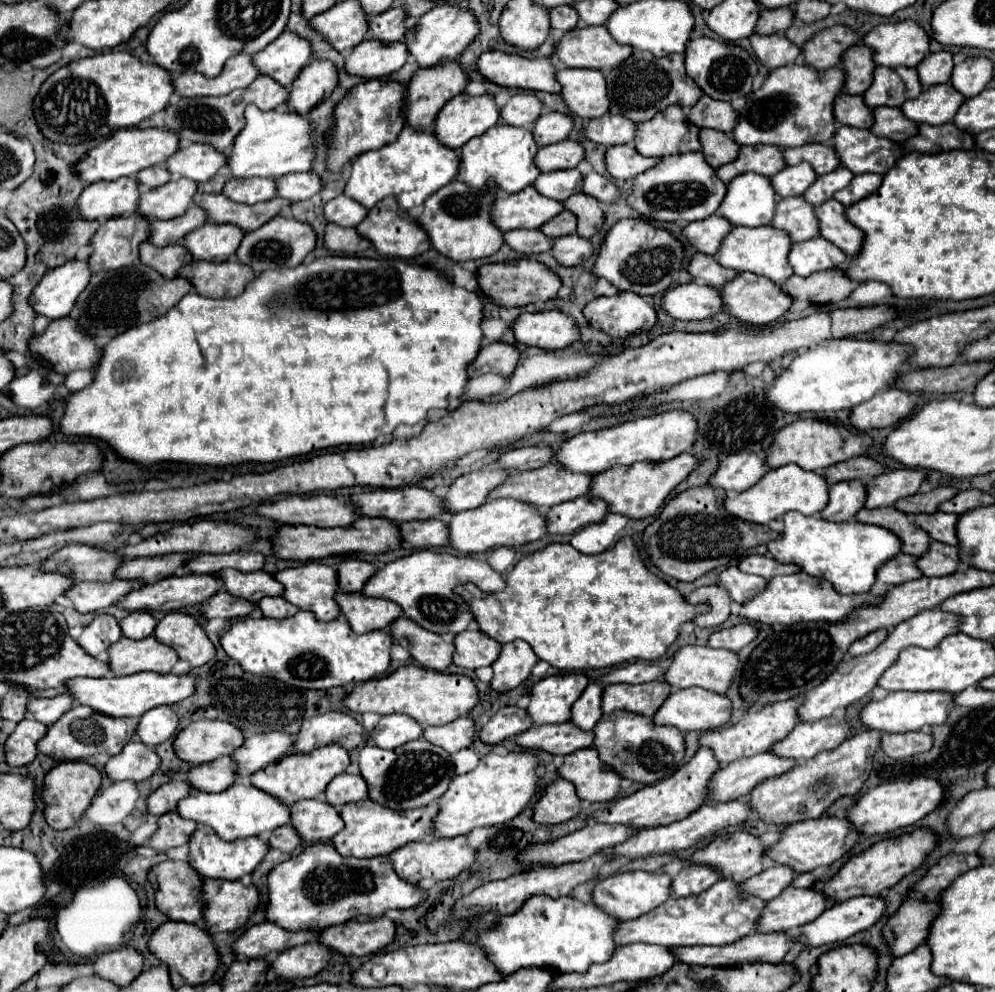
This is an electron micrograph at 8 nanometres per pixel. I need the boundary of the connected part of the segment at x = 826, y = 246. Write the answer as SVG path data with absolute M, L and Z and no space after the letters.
M814 237L802 243L794 243L788 259L794 267L794 275L806 277L816 271L840 267L846 259L846 253L842 253L834 243L826 241L824 237Z

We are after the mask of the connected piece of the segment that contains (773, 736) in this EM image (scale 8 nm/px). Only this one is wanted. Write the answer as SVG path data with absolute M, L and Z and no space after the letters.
M796 697L794 701L782 701L782 703L776 703L776 705L766 705L762 707L760 711L748 711L738 723L726 727L726 729L716 729L716 731L706 731L698 743L700 747L708 747L712 749L716 761L724 767L740 757L752 757L756 753L764 753L768 751L776 741L784 739L792 729L794 725L798 723L796 721L796 705L800 705L800 697Z

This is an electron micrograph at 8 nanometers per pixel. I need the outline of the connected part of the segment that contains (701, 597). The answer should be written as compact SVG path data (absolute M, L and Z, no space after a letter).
M718 585L700 587L700 589L692 591L690 595L686 595L684 599L692 605L704 603L704 605L710 607L708 613L696 615L692 619L692 623L698 625L698 627L718 627L730 617L730 597L728 597L726 589L720 589Z

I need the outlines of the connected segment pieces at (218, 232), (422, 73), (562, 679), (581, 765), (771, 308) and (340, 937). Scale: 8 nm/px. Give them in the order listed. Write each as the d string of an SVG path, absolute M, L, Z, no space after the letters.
M204 223L200 229L194 229L192 233L188 233L188 237L184 237L184 245L194 259L222 263L236 255L242 237L244 231L238 225Z
M442 61L440 65L434 65L432 69L416 71L416 75L410 81L410 89L408 89L410 107L406 109L406 125L412 125L414 129L430 129L432 123L436 121L438 111L446 105L446 101L464 93L466 85L468 85L468 77L462 71L460 63L456 61Z
M558 673L540 679L530 691L528 715L534 725L566 723L572 703L582 695L590 681L580 673Z
M580 749L564 757L558 775L576 785L580 799L590 803L612 801L620 791L620 775L608 769L598 757L596 749Z
M740 273L740 277L736 277L736 281L728 281L720 293L728 311L752 325L776 321L794 303L794 299L768 277L752 273Z
M358 917L320 931L318 943L342 955L372 955L392 943L396 925L386 917Z

